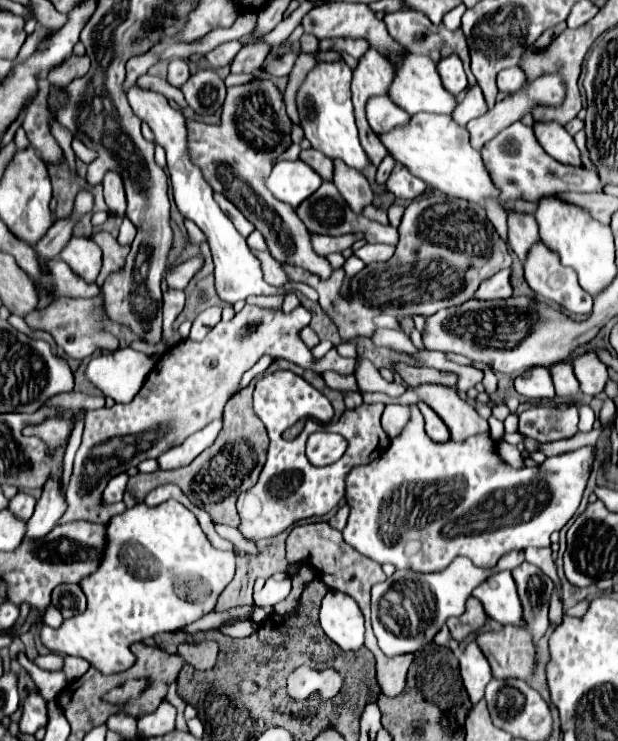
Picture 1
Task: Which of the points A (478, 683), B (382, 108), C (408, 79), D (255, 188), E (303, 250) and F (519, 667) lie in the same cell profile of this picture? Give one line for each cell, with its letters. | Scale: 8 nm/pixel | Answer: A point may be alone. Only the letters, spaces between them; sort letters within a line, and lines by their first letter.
A
B
C
D E
F

